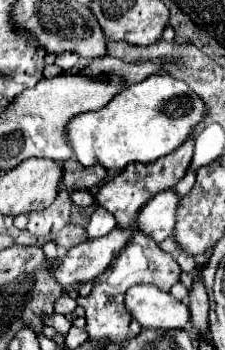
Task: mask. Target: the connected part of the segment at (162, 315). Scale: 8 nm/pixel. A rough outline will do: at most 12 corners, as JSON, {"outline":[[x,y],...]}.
{"outline":[[138,284],[124,296],[142,328],[184,328],[186,304]]}

